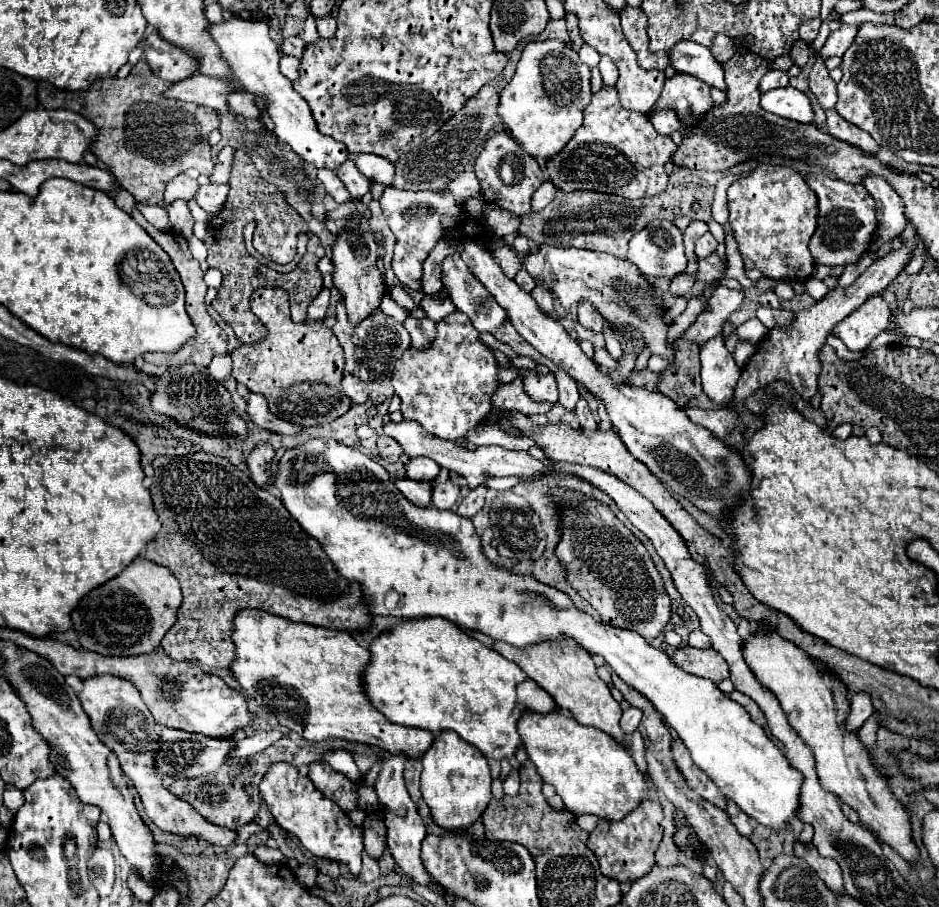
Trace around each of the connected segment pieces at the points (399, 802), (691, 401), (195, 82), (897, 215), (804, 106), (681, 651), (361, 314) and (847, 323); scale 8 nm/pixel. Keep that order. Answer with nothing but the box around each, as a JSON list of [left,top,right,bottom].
[[376,753,436,889],[658,339,720,409],[164,73,230,113],[864,175,908,255],[760,87,814,123],[672,645,730,685],[332,223,386,325],[832,295,890,351]]

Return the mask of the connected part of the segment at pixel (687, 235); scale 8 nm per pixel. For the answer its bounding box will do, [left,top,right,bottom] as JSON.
[684,221,708,261]

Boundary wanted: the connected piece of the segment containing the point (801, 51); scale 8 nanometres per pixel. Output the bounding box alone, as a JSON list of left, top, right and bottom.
[790,41,810,69]

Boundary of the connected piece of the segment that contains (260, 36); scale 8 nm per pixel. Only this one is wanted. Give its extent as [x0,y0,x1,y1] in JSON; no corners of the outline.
[210,19,348,169]

